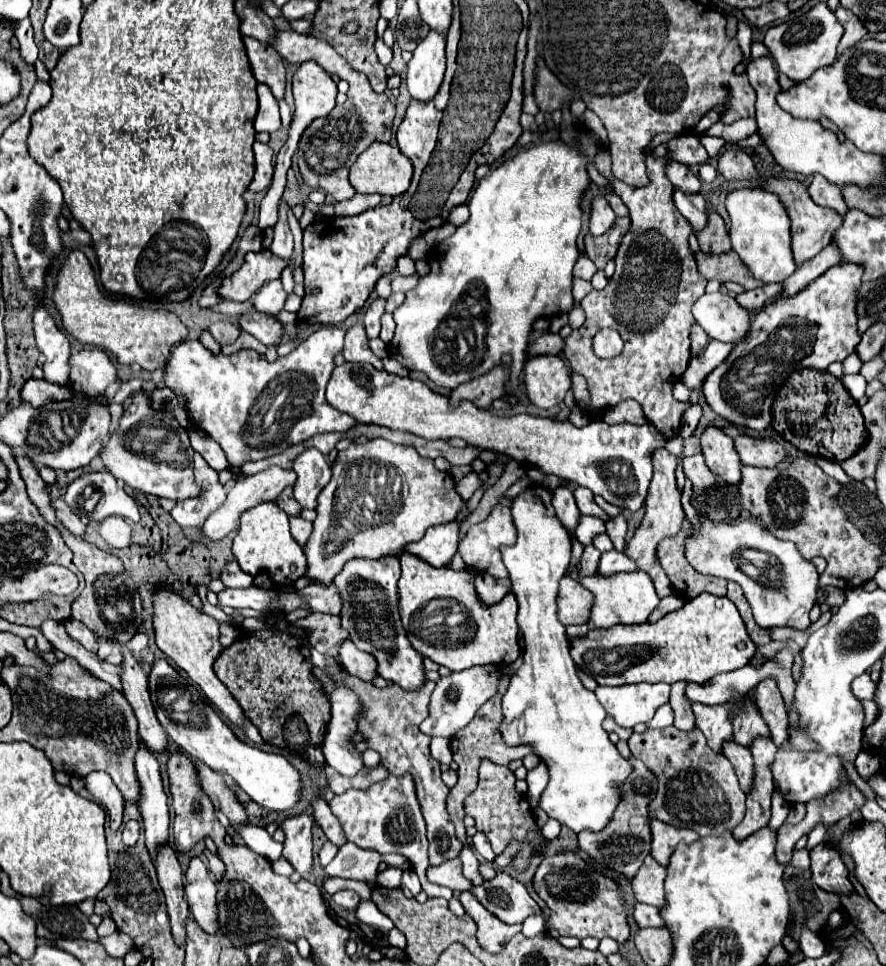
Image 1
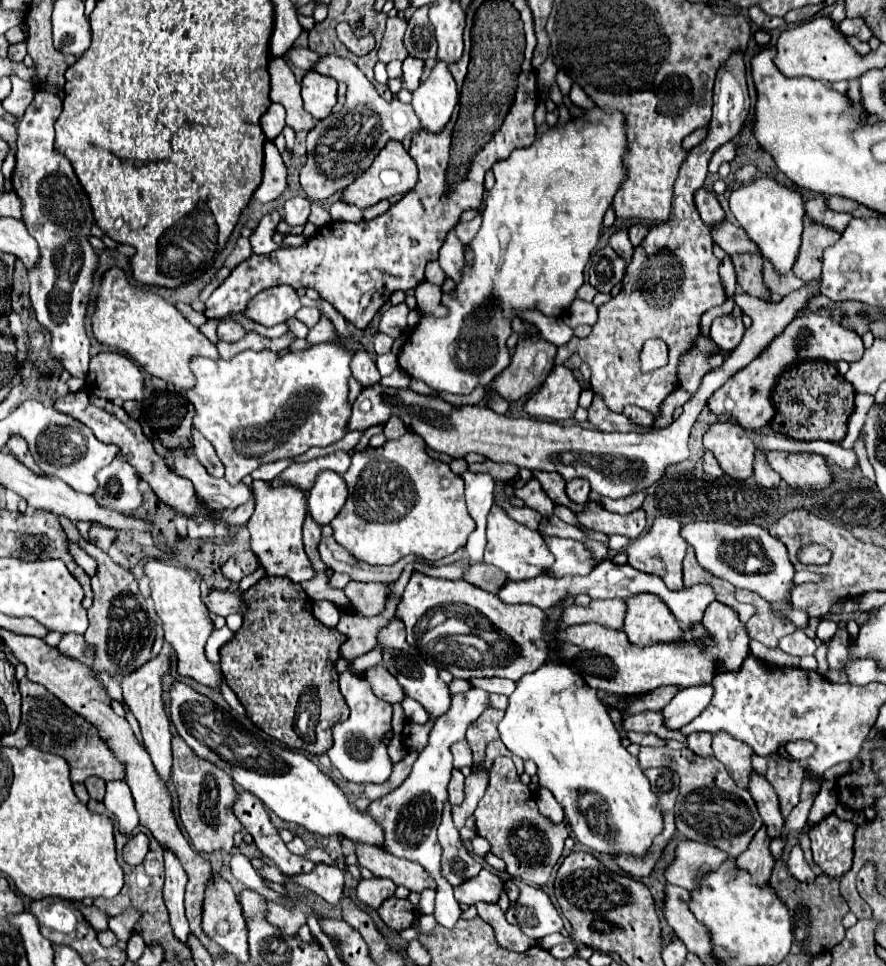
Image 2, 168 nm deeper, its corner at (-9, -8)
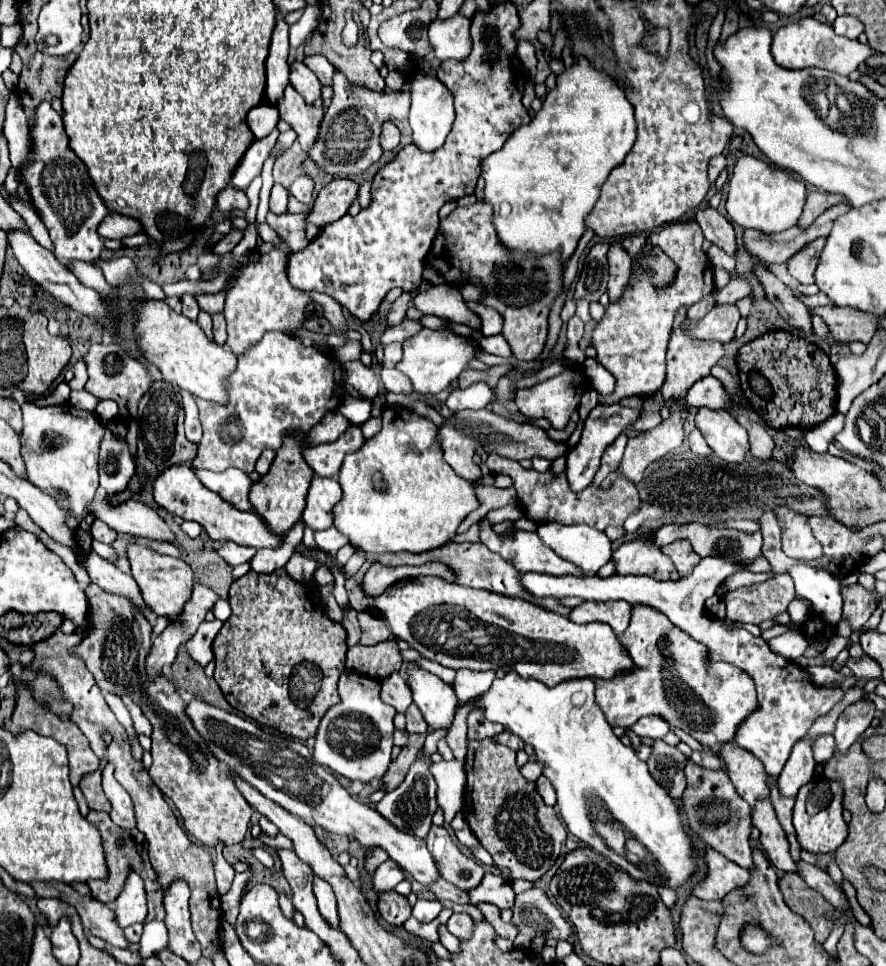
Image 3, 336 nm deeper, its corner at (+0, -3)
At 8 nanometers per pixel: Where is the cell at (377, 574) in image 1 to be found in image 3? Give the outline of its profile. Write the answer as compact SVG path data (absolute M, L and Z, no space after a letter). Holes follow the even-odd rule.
M405 663L403 669L407 671L407 683L413 691L413 701L423 711L427 725L431 729L449 729L459 705L453 687L415 663Z

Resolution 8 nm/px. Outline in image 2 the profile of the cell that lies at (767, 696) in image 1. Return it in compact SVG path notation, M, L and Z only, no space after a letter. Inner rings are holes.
M792 740L786 744L786 752L798 760L798 762L804 762L808 756L812 756L814 752L814 744L808 742L808 740Z

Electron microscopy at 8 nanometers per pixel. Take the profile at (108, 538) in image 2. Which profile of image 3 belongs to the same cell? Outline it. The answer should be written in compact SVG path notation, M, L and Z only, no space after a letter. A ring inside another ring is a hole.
M95 521L93 523L93 539L97 539L97 541L101 541L101 543L113 543L115 539L117 539L117 533L115 531L111 531L111 527L107 527L103 521Z

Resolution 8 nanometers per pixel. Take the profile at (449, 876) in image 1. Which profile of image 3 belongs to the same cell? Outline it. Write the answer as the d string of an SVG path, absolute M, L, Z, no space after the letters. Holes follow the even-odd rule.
M487 871L483 877L483 883L479 883L479 887L475 887L475 891L469 893L471 895L471 903L479 905L479 903L493 903L499 909L513 909L515 903L515 891L511 887L511 881L507 881L505 877Z

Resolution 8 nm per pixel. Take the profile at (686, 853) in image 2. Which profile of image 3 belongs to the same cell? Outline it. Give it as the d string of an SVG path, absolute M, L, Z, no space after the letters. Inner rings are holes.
M707 849L707 865L709 873L705 881L693 889L693 895L705 901L719 901L733 889L745 887L749 883L749 871L731 863L725 855L715 849Z

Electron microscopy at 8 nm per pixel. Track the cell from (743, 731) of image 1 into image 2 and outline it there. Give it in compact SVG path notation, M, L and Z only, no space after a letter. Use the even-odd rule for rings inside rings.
M752 754L752 766L758 774L762 774L780 798L780 812L786 818L790 810L798 804L800 784L804 776L804 768L796 760L788 760L782 754L758 756Z

